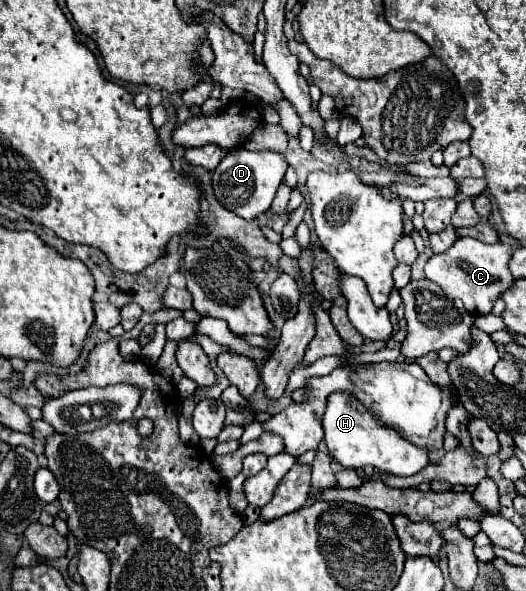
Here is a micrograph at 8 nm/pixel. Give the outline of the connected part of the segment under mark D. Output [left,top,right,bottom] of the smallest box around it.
[213,148,287,220]

